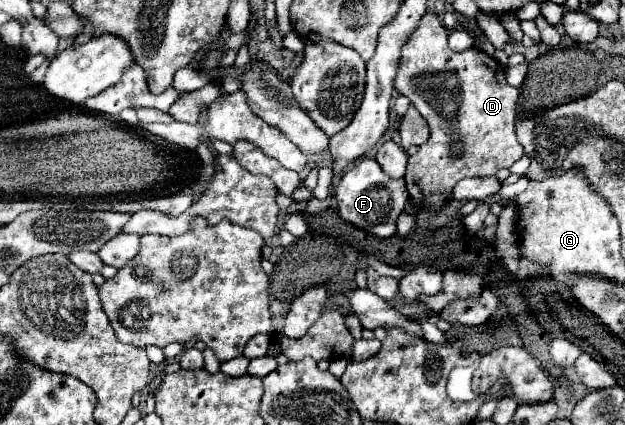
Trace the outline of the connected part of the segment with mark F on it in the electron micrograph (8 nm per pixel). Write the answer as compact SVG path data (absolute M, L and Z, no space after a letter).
M362 159L344 173L334 197L338 201L338 213L344 221L376 237L392 237L396 233L396 219L404 211L408 189L404 179L390 179L388 175L384 175L374 159Z

